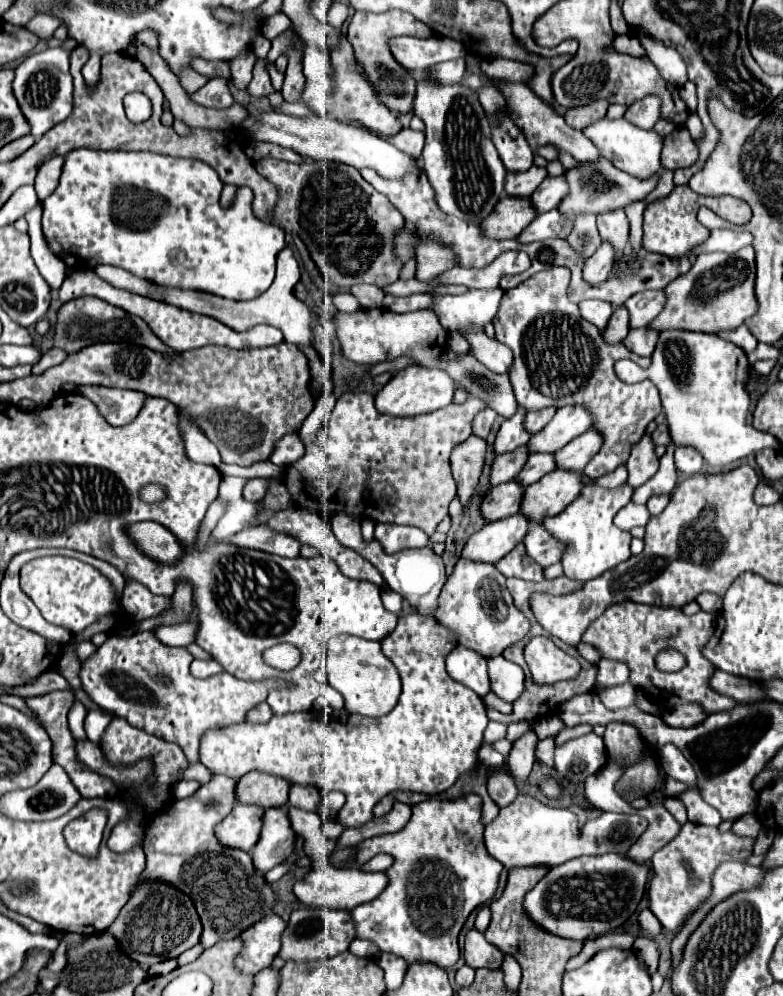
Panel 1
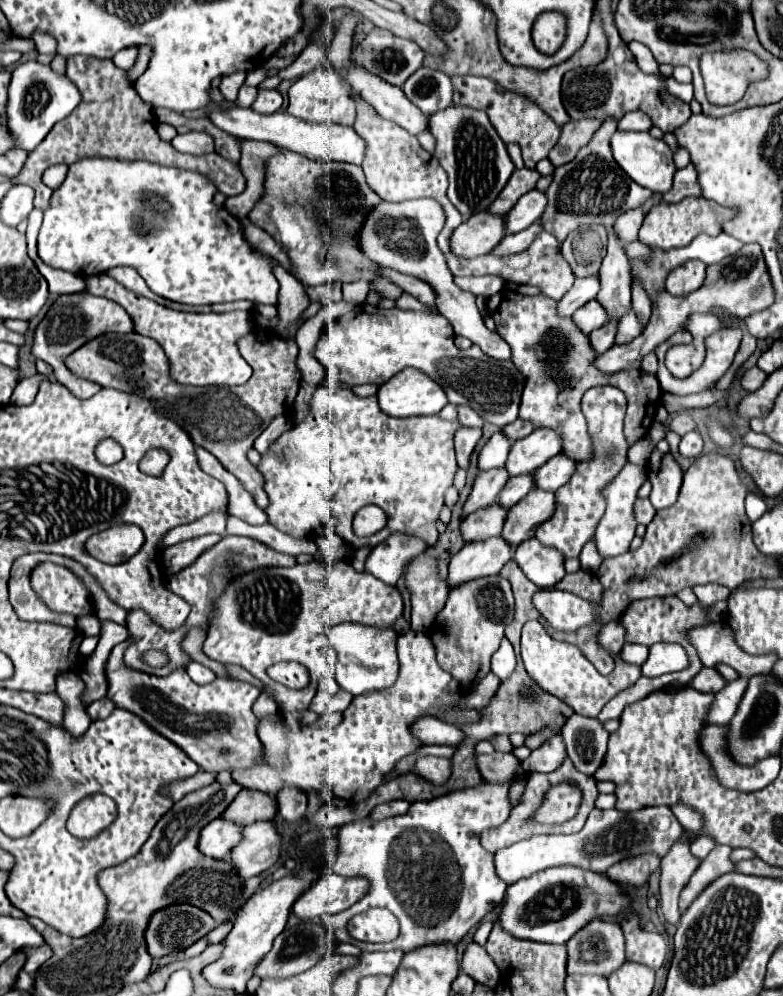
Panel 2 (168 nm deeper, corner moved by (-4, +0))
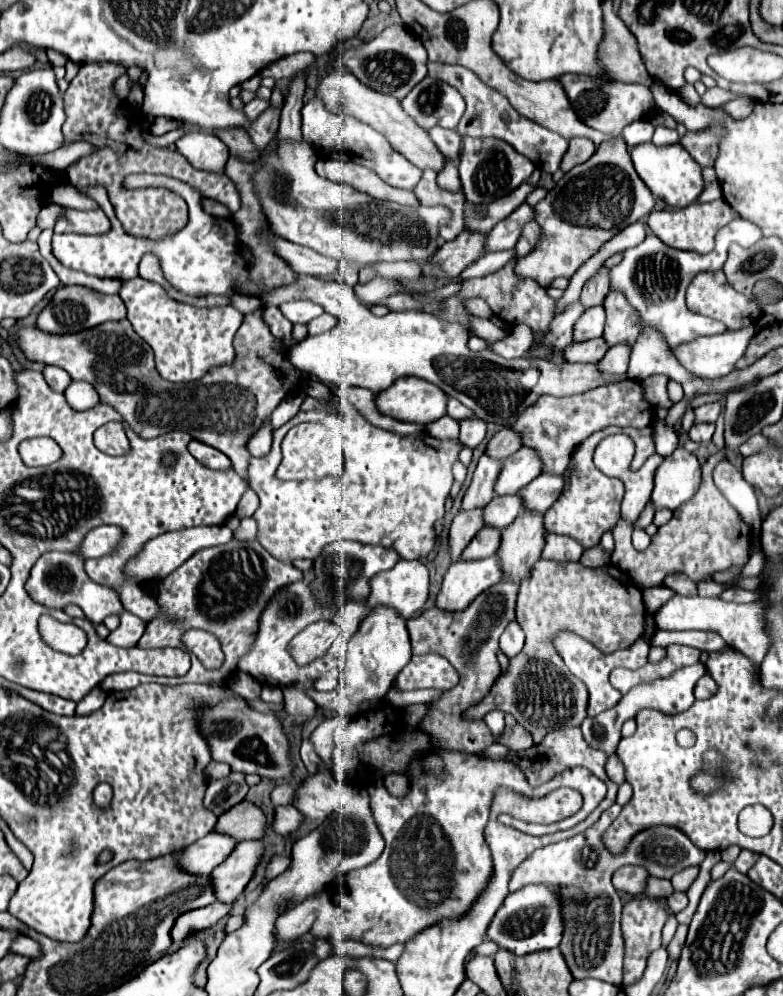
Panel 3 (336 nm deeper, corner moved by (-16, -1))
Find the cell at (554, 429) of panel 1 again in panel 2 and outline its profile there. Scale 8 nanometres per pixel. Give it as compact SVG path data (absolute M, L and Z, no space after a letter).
M536 429L528 437L514 441L504 469L510 477L536 471L548 459L560 453L560 437L552 429Z

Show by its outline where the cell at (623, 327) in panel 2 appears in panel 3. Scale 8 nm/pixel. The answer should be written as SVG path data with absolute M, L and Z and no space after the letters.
M626 342L624 344L618 344L618 346L612 346L606 356L598 362L598 366L610 374L624 374L628 370L628 360L630 360L630 352L632 352L632 346L628 346Z

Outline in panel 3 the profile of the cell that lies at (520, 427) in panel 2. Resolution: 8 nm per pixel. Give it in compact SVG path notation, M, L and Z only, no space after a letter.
M502 428L490 442L488 442L488 448L486 452L492 454L492 456L498 456L498 458L508 458L510 454L514 454L516 450L520 450L524 444L522 444L522 438L516 430L512 428Z

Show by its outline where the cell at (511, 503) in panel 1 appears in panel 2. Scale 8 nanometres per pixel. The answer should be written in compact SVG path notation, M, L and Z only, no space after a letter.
M492 505L486 509L480 509L476 513L472 513L462 525L460 525L460 533L464 543L468 541L484 541L488 537L496 537L502 533L504 527L504 519L506 519L506 509Z

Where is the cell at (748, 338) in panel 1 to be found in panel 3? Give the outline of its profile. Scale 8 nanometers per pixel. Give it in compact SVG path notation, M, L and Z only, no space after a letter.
M736 218L734 222L724 226L716 234L714 250L708 252L708 254L676 250L676 248L666 246L654 234L648 234L642 244L634 246L634 248L628 248L624 252L622 262L616 264L610 270L610 288L618 288L620 292L624 292L628 302L632 302L632 306L636 306L636 310L640 312L642 324L656 326L664 334L670 350L674 350L678 344L688 342L692 338L720 334L720 332L726 330L718 320L706 318L706 316L698 316L698 314L694 314L694 312L690 312L686 308L684 294L686 294L690 278L700 270L718 270L718 268L722 268L726 258L728 258L728 248L730 248L732 242L736 242L736 244L740 244L744 248L750 248L760 238L762 238L760 228L756 224L744 220L744 218Z

